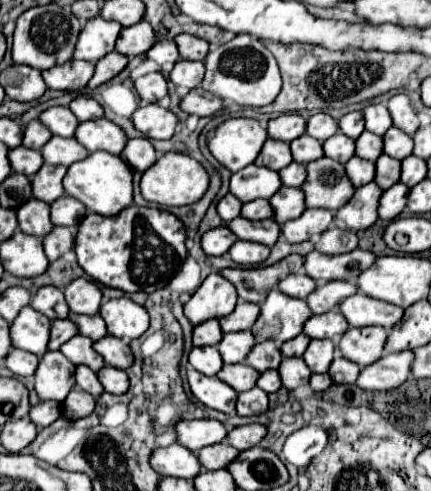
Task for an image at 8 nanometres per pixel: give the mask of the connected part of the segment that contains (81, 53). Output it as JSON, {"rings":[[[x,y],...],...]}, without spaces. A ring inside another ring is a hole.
{"rings":[[[102,17],[90,19],[78,35],[72,57],[96,63],[98,59],[102,59],[102,55],[114,51],[114,43],[118,39],[120,29],[122,29],[120,23],[104,21]]]}

